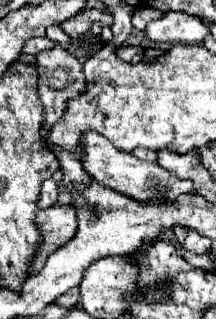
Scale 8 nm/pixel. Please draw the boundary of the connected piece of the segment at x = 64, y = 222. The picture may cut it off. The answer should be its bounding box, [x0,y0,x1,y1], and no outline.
[31,207,77,273]

